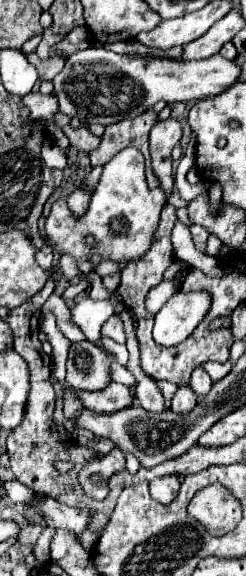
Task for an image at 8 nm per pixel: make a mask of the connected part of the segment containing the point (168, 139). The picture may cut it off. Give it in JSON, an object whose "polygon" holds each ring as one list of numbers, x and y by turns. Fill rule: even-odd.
{"polygon":[[173,117,167,121,159,121,149,135,149,153,151,167,159,179,159,187,165,191,165,199,169,199,175,183,173,183,173,167,171,167,171,149,181,139,181,123]]}

